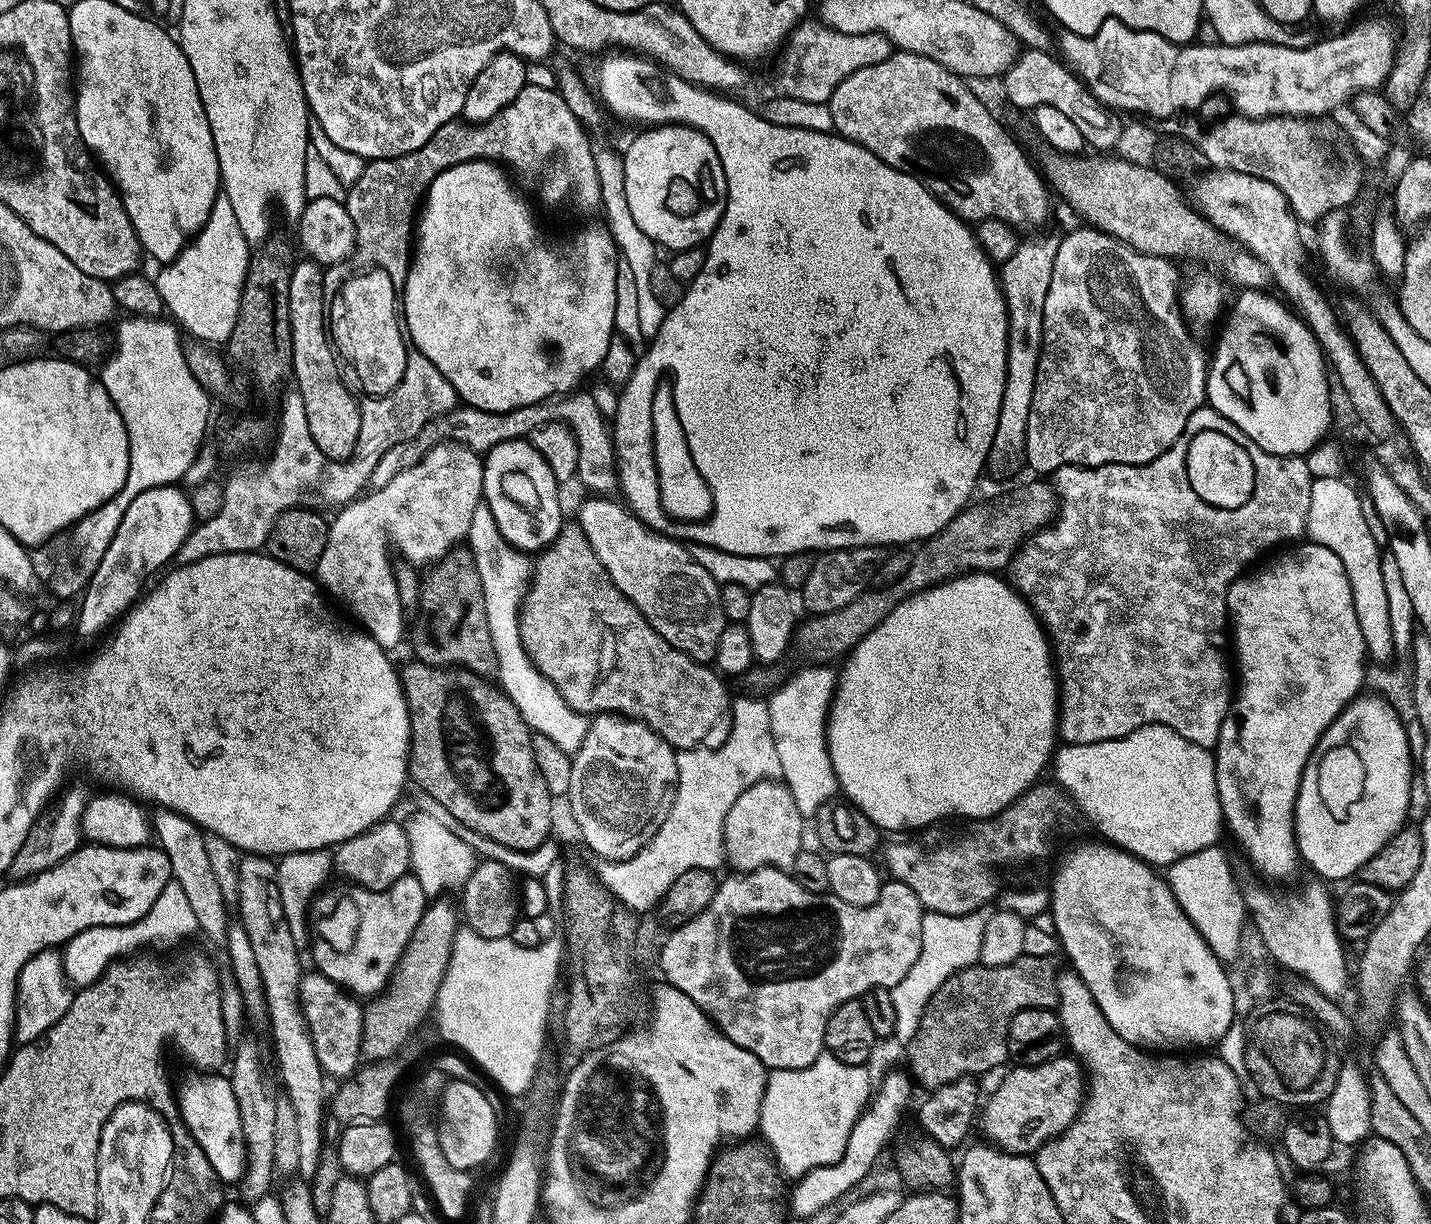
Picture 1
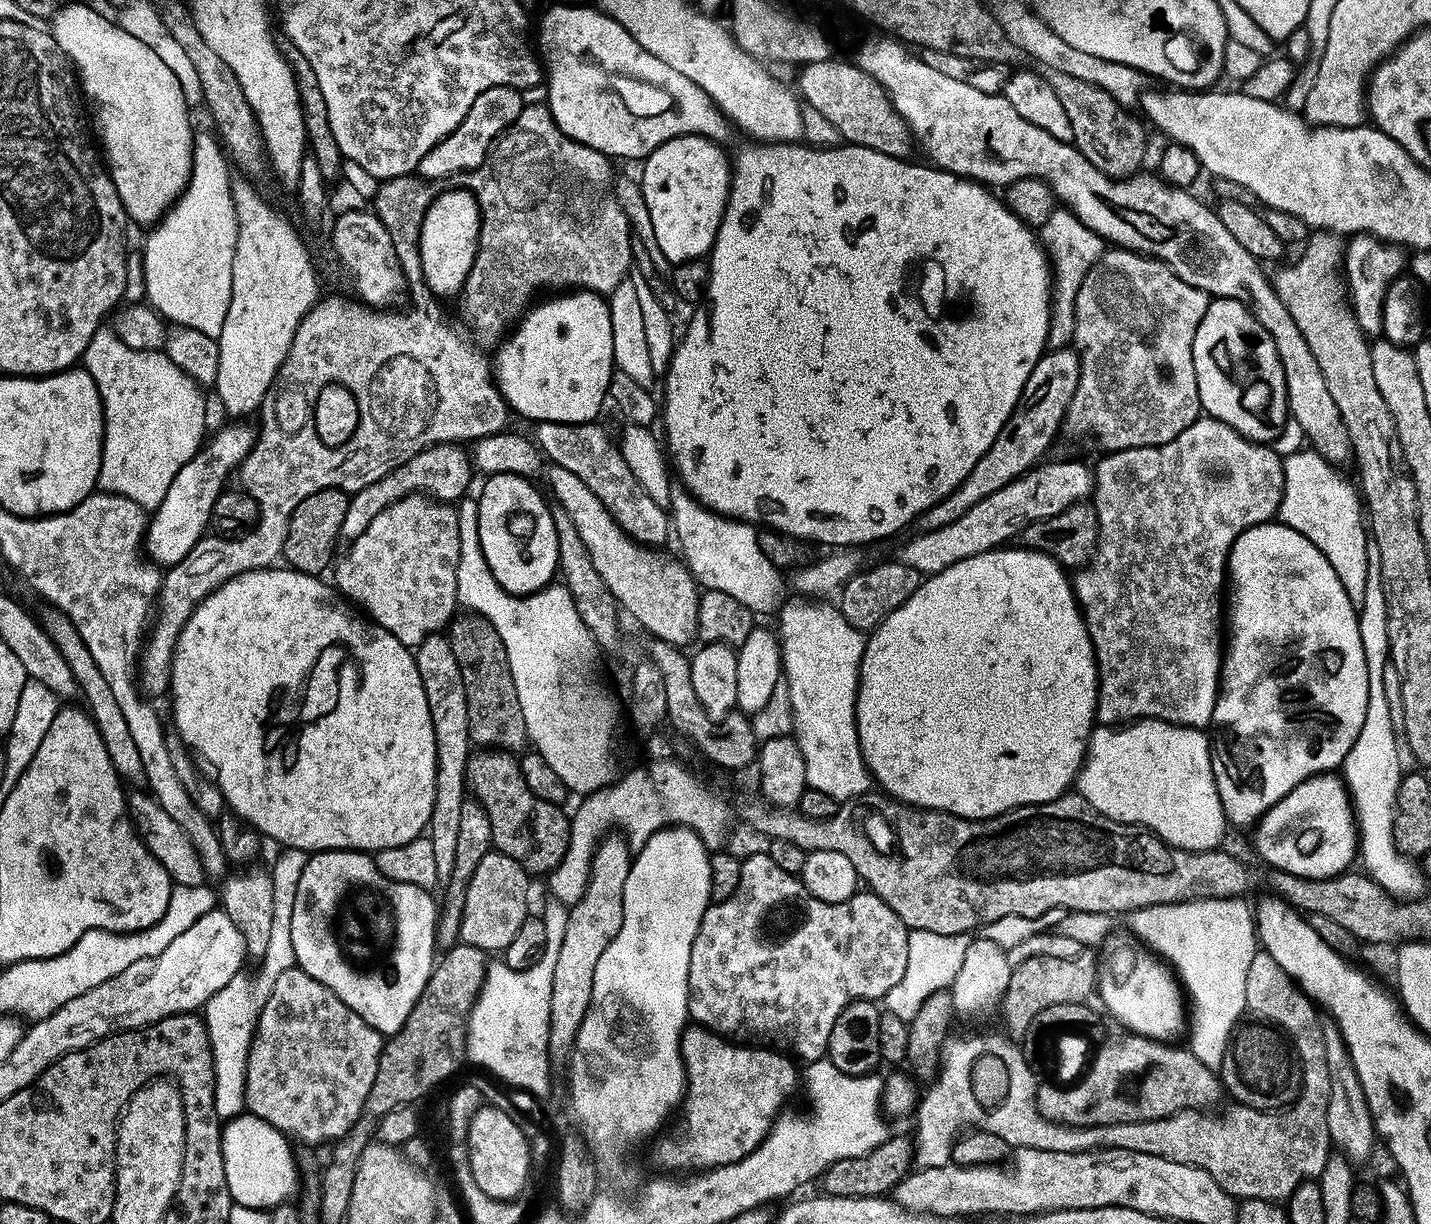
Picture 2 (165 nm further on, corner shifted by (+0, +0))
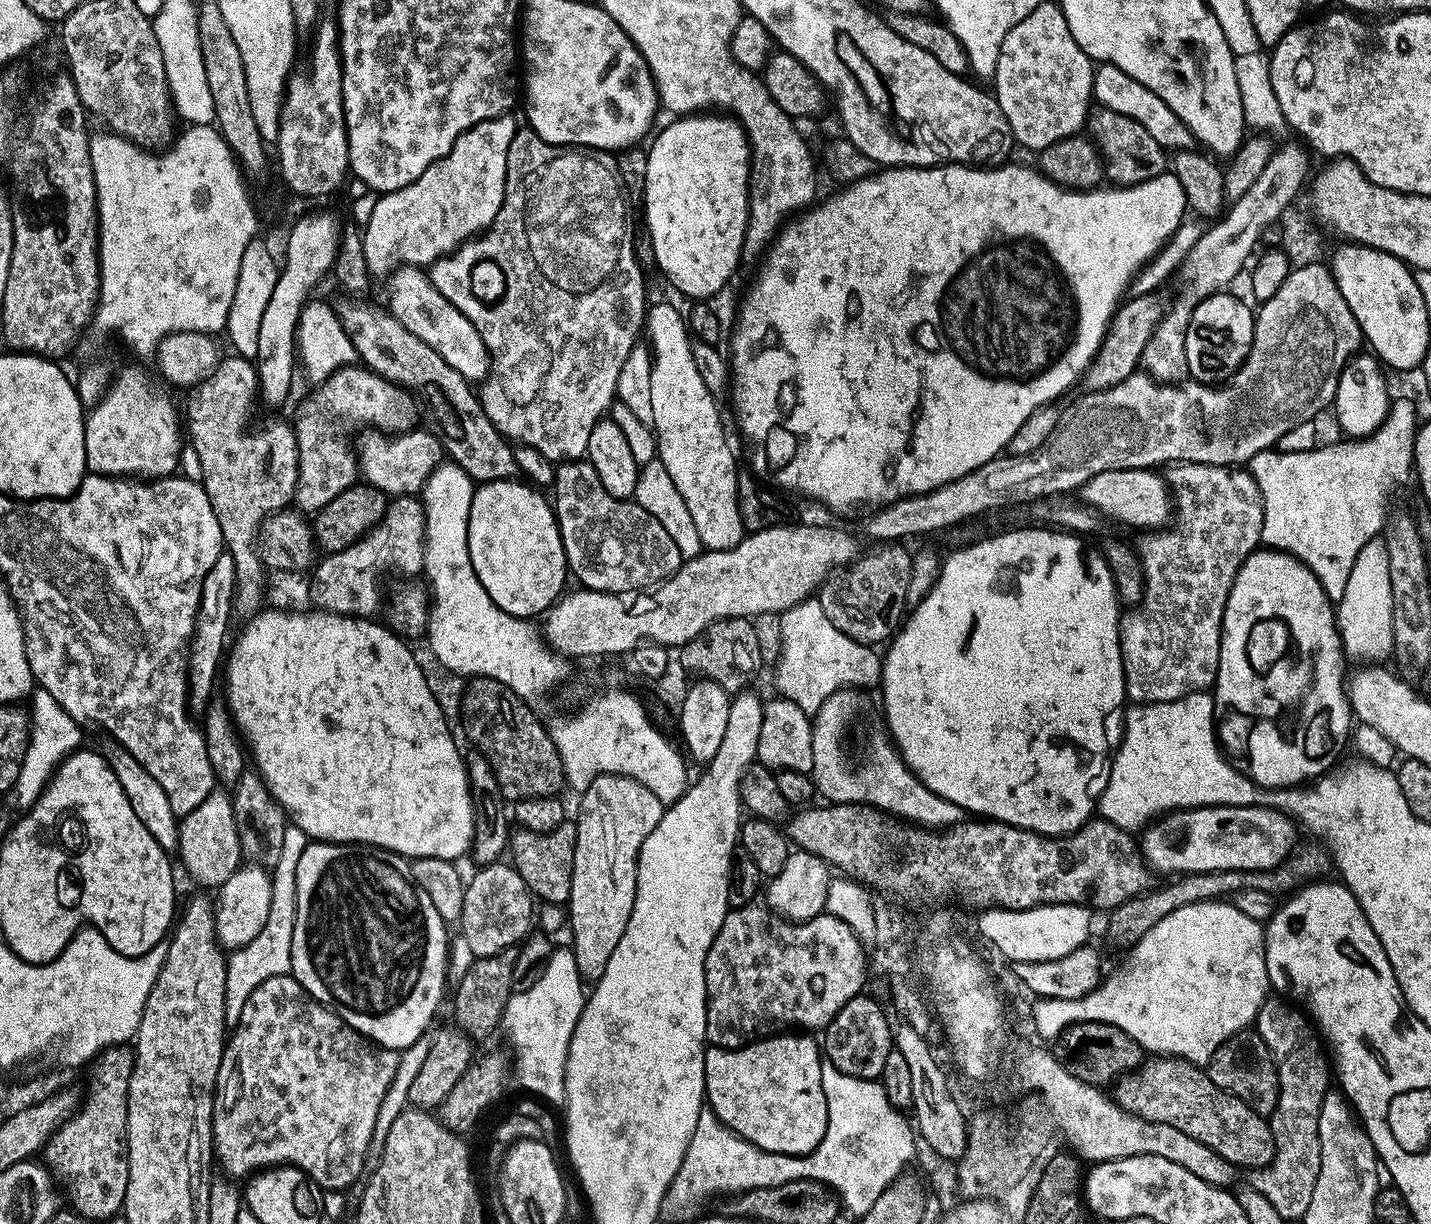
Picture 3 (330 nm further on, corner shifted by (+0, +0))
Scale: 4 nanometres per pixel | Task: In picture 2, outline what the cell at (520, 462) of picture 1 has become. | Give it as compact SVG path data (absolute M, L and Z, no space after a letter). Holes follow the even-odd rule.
M499 472L497 476L485 479L484 489L478 495L478 542L482 542L482 554L490 574L512 596L529 596L553 583L558 572L558 534L554 526L549 501L540 497L533 481L525 476L515 476L509 472Z

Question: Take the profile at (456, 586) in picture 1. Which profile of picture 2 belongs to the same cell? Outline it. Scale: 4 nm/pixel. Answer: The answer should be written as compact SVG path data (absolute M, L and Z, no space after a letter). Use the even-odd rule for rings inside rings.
M460 614L451 621L446 637L465 683L471 743L484 750L519 753L528 740L526 718L522 718L522 705L518 703L518 690L508 669L506 650L494 626L484 616Z

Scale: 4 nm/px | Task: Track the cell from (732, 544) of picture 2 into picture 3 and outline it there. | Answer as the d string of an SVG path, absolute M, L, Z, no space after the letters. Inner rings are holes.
M660 302L653 307L651 305L646 312L644 328L647 336L648 334L650 336L650 338L648 338L648 342L653 353L650 376L650 398L653 399L654 422L650 427L655 433L658 459L662 462L662 466L666 466L666 474L670 474L670 479L674 481L674 486L678 486L678 494L682 494L682 502L686 502L686 510L690 510L690 518L694 518L694 526L698 529L698 536L702 538L705 549L710 552L730 550L734 546L738 546L738 542L744 539L746 533L742 526L742 518L738 514L738 486L736 485L738 469L736 469L736 456L732 453L732 448L728 445L727 438L724 437L724 424L720 421L720 412L717 406L719 403L706 389L706 384L702 381L702 376L698 372L698 366L694 363L692 336L687 321L685 320L685 317L683 320L681 312L676 307L666 302Z

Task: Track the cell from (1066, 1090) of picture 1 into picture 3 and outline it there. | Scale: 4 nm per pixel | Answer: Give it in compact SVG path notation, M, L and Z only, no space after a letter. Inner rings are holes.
M1161 1055L1145 1059L1135 1072L1123 1073L1115 1081L1110 1095L1123 1112L1129 1112L1138 1118L1146 1118L1146 1122L1166 1122L1174 1126L1174 1130L1182 1130L1182 1134L1194 1138L1202 1146L1211 1150L1215 1156L1221 1156L1227 1164L1237 1169L1267 1169L1276 1156L1276 1141L1272 1139L1269 1121L1254 1110L1250 1110L1246 1102L1214 1086L1214 1082L1210 1082L1207 1071L1203 1067L1191 1064L1188 1060Z

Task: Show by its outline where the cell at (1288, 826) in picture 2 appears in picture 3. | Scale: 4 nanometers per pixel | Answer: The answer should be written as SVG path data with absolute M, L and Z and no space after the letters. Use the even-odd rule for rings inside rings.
M1209 804L1207 808L1181 808L1169 812L1149 823L1139 837L1138 847L1144 857L1144 863L1153 873L1176 872L1185 874L1210 871L1248 871L1276 868L1297 847L1296 824L1291 815L1277 810L1251 804L1250 806L1218 806Z

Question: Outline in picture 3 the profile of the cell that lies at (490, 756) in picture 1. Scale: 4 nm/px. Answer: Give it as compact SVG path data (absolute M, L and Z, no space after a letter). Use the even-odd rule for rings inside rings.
M572 822L558 826L558 830L549 832L546 836L523 830L513 831L510 836L511 863L515 865L532 896L544 904L567 905L574 878L575 849L576 825Z

